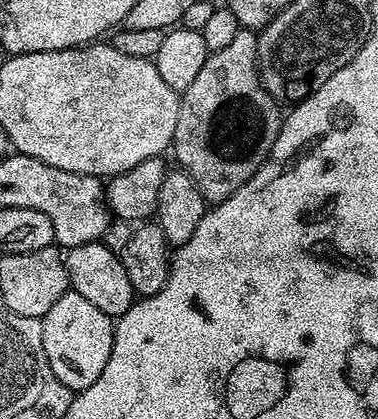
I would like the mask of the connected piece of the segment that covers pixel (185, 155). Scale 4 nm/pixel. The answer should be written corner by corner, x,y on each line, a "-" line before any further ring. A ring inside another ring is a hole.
240,28
227,47
206,58
199,75
179,95
172,152
210,204
234,195
259,170
279,134
282,112
259,79
257,44
255,31

